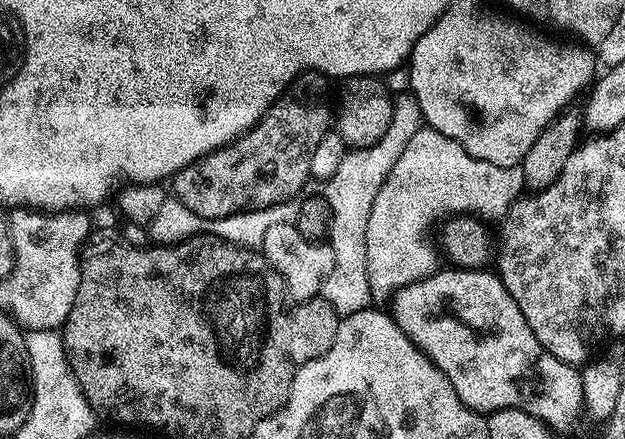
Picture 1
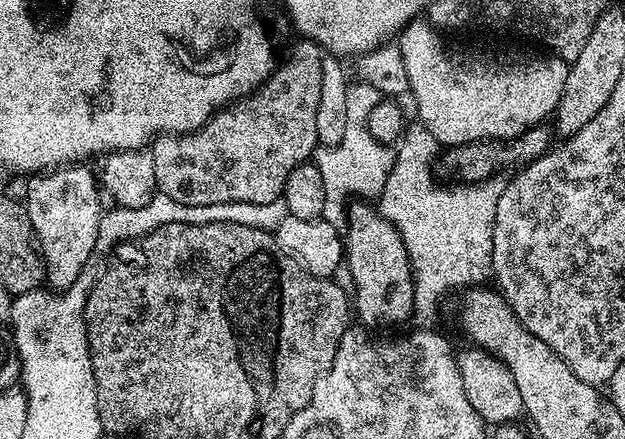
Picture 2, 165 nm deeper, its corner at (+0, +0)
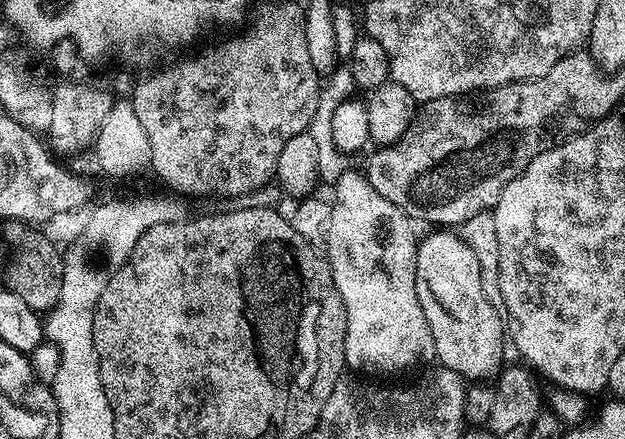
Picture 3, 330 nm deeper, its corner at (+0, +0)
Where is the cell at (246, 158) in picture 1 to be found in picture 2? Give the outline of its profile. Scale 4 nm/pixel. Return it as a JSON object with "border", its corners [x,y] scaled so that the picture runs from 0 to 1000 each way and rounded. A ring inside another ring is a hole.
{"border":[[[485,87],[475,89],[475,93],[475,100],[467,109],[467,121],[450,146],[446,139],[437,153],[434,173],[414,200],[408,200],[400,216],[379,228],[366,244],[352,248],[323,289],[314,292],[307,301],[288,308],[258,305],[242,321],[240,344],[246,360],[246,405],[254,444],[278,451],[278,460],[291,460],[298,469],[342,469],[344,465],[373,465],[374,460],[429,462],[453,449],[458,405],[464,405],[464,387],[470,387],[478,374],[494,371],[509,337],[506,323],[509,296],[502,296],[502,269],[509,269],[509,223],[515,214],[515,141],[520,130],[515,125],[510,100]]]}

